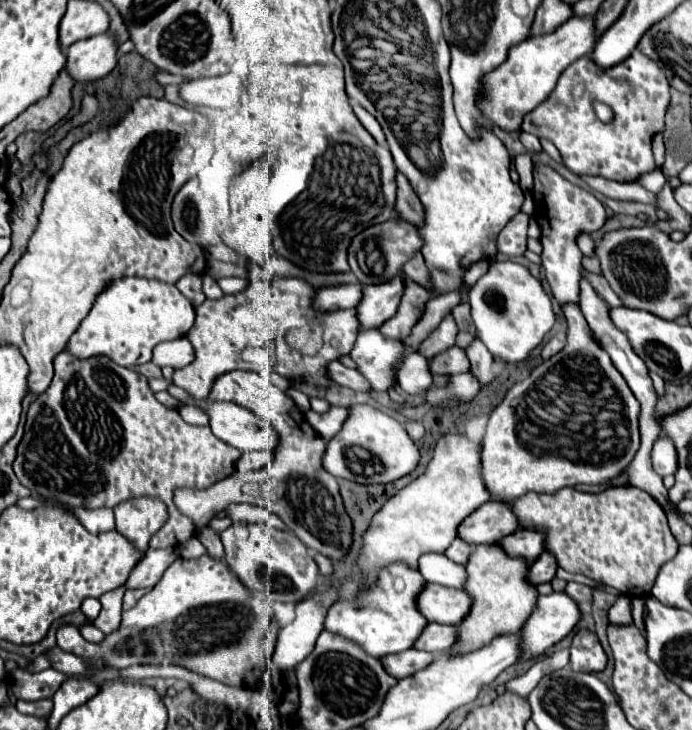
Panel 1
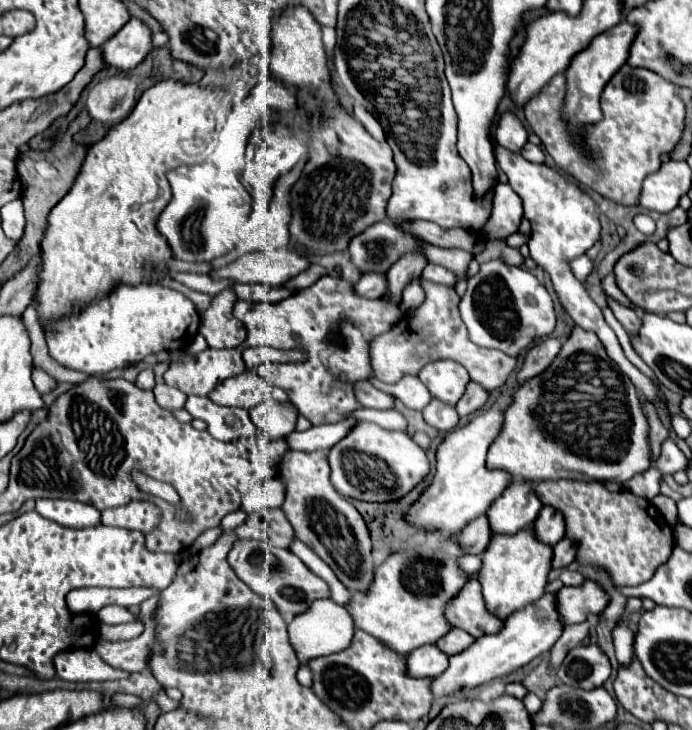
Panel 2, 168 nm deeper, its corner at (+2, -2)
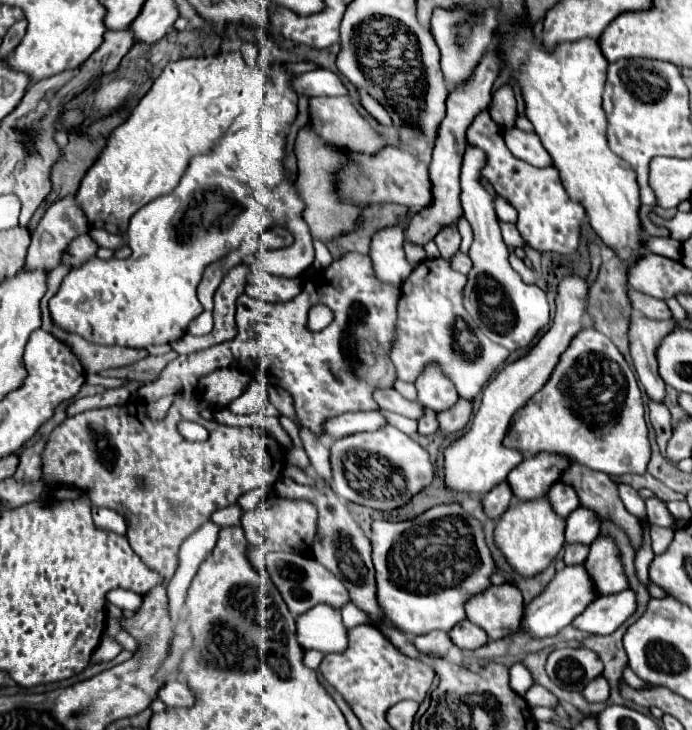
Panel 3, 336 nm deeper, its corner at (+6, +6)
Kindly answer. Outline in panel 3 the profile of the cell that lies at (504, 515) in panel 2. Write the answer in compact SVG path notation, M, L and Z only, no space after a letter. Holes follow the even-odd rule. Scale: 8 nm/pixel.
M539 452L537 456L529 456L525 458L517 468L513 468L507 476L513 494L517 496L517 500L537 500L541 496L547 494L547 490L559 482L561 472L565 472L565 468L569 468L569 464L573 464L573 460L565 460L565 456L553 456L553 452Z

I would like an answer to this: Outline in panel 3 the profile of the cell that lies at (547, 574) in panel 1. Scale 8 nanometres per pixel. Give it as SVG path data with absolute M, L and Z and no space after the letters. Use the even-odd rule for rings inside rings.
M579 506L567 518L565 540L591 544L599 536L599 528L601 528L601 520L597 520L597 516L593 516L593 512L589 512L589 508Z

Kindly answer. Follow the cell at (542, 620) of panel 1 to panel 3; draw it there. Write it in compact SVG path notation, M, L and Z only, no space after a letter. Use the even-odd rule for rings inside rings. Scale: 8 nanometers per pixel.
M599 536L591 544L589 558L585 560L585 568L595 580L599 594L613 594L629 588L625 568L621 562L621 552L613 538Z

